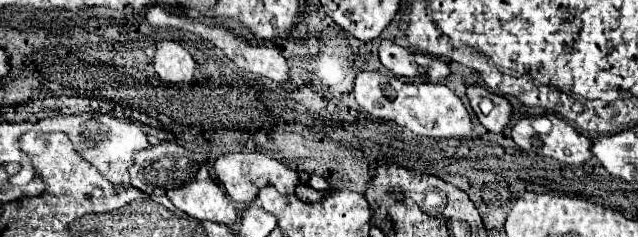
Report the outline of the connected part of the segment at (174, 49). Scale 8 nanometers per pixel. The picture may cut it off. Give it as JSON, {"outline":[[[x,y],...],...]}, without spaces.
{"outline":[[[169,40],[157,42],[157,54],[153,58],[153,64],[161,80],[171,84],[193,82],[197,70],[197,62],[191,58],[191,54],[181,44]]]}

